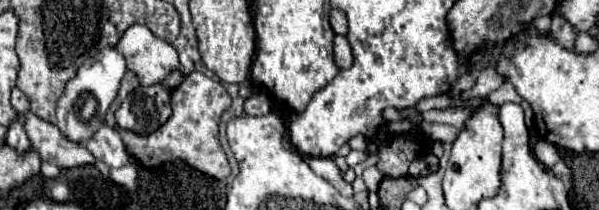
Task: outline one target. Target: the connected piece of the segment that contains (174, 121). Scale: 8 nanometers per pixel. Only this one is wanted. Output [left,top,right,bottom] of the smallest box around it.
[104,71,230,181]

